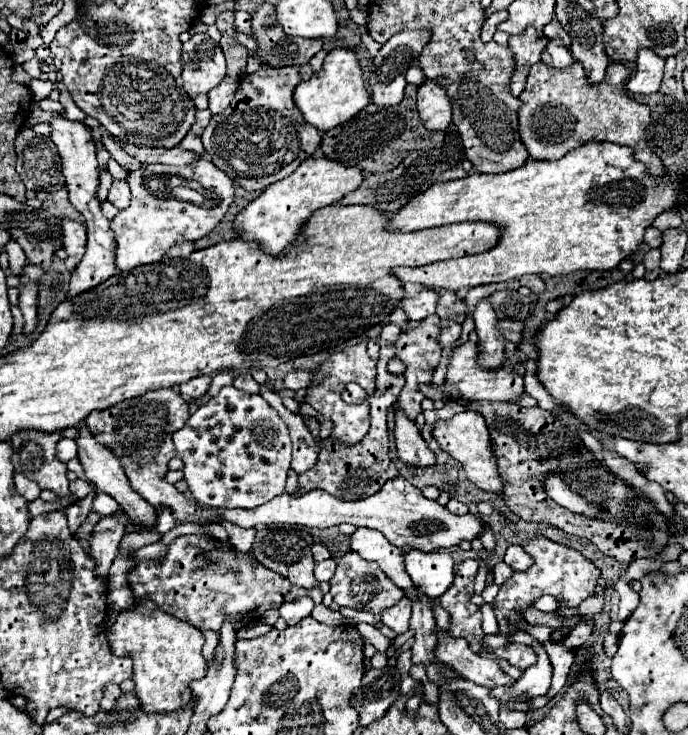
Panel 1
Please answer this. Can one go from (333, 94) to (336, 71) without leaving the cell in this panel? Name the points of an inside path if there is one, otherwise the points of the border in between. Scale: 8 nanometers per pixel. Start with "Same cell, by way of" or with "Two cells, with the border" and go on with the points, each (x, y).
Same cell, by way of (340, 84)

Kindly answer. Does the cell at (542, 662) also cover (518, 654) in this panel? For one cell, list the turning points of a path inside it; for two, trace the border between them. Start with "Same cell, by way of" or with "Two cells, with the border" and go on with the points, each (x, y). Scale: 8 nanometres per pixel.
Two cells, with the border (511, 642), (521, 643), (524, 645), (531, 645), (533, 647), (533, 650), (537, 653), (538, 658), (535, 664), (529, 666), (529, 668), (523, 671)

